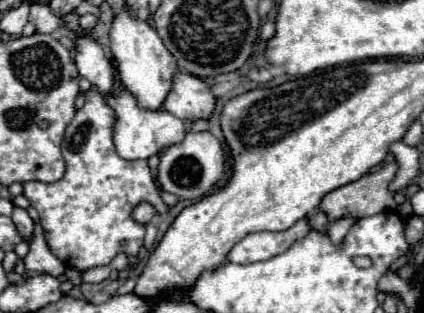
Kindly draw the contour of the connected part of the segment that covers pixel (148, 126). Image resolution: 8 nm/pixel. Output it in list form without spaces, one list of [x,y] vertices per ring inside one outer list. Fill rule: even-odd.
[[[121,91],[119,97],[109,97],[109,105],[115,109],[115,147],[117,153],[123,159],[135,161],[135,159],[149,159],[153,155],[159,155],[159,151],[179,145],[185,139],[185,123],[177,117],[173,117],[167,111],[147,111],[137,107],[133,95],[129,91]]]

